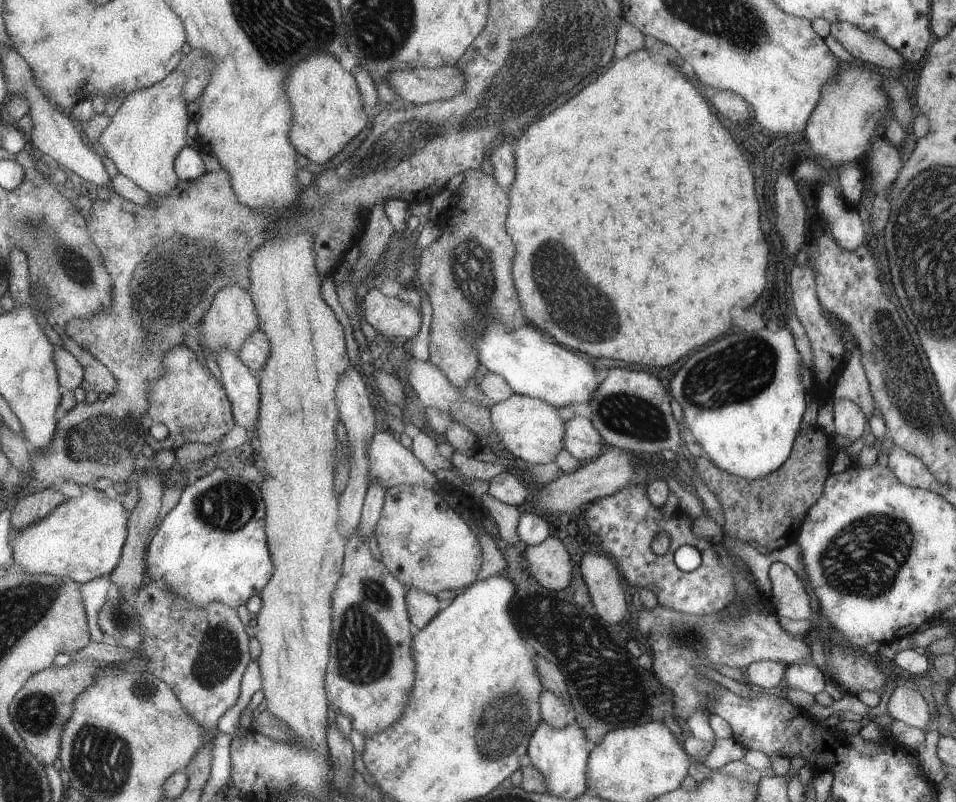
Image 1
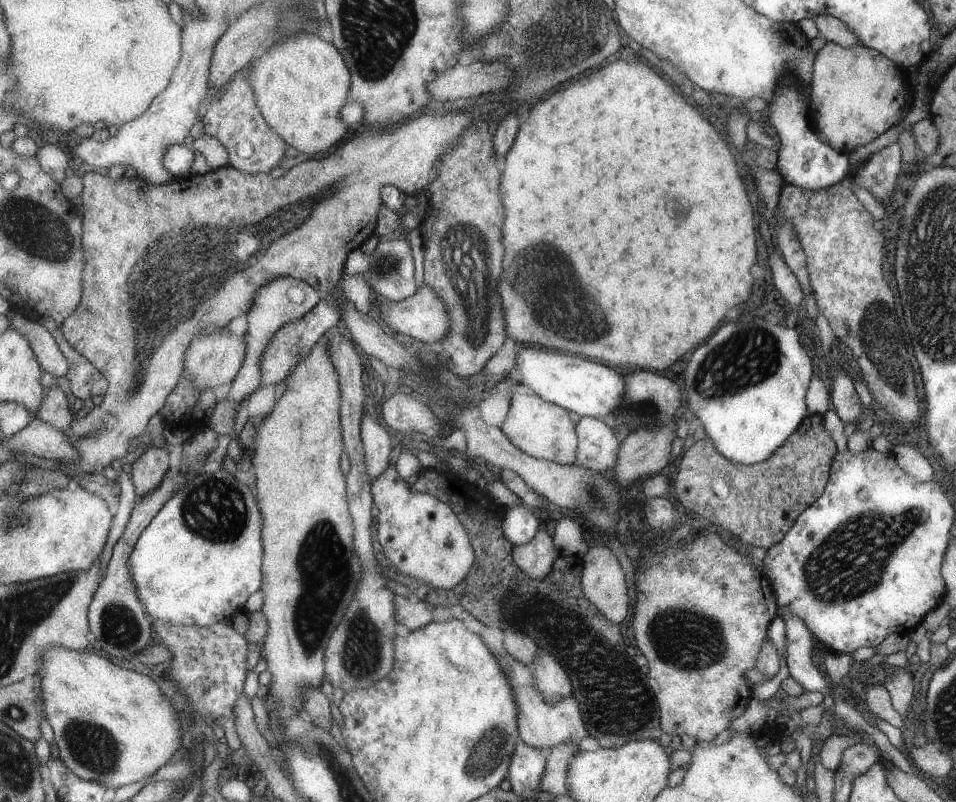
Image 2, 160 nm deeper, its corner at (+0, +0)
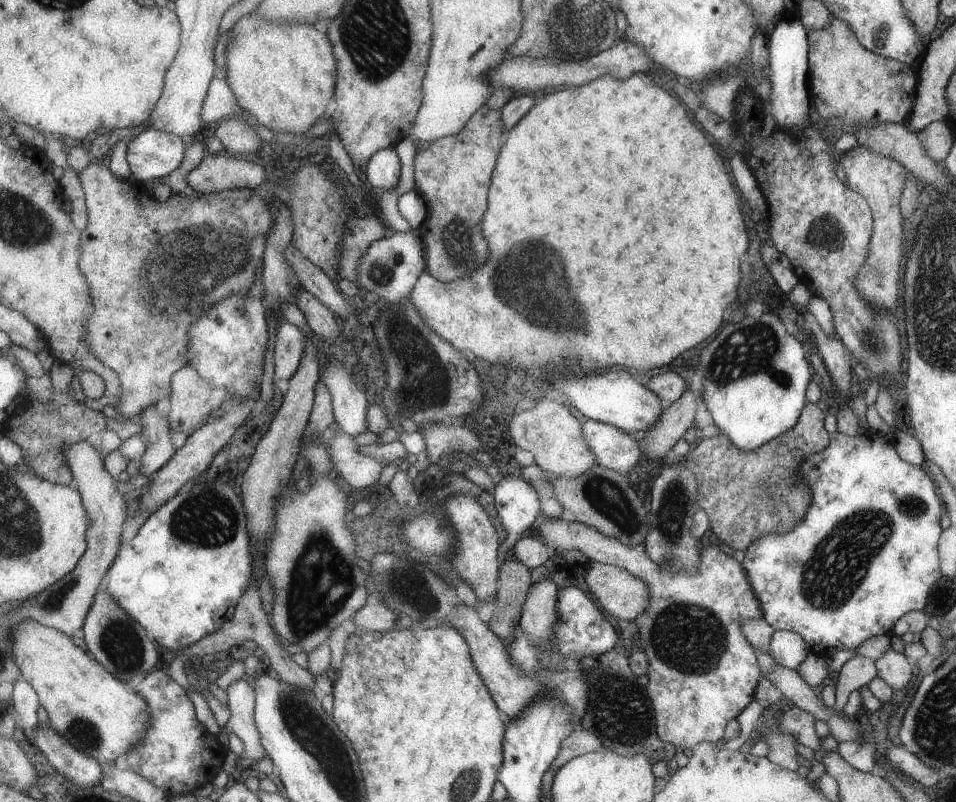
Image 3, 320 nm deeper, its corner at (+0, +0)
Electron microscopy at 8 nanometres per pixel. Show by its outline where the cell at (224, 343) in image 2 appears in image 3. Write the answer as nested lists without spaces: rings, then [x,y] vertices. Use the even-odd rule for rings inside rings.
[[[185,365],[172,376],[172,396],[169,411],[169,421],[171,432],[186,432],[187,438],[191,436],[190,430],[197,431],[207,424],[209,416],[217,410],[224,408],[231,397],[230,392],[225,387],[216,387],[208,383],[201,377],[196,369]]]

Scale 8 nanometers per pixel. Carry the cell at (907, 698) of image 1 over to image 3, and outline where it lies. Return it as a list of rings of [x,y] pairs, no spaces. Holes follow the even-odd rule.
[[[887,649],[878,659],[873,661],[876,676],[893,691],[899,690],[911,678],[912,661],[893,649]]]

